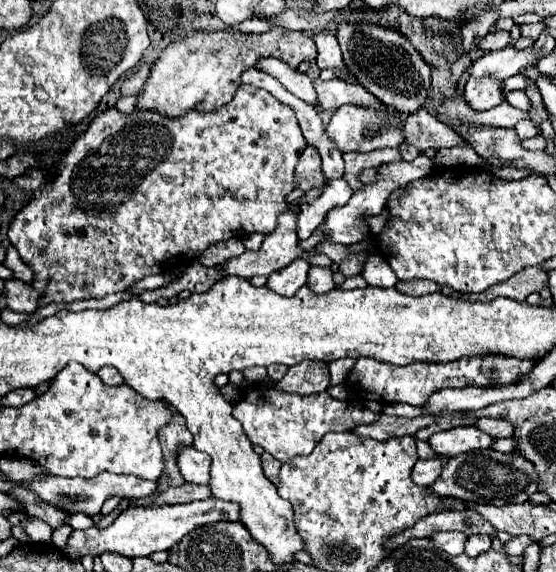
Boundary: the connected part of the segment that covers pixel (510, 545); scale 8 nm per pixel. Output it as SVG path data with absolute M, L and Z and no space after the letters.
M514 536L510 542L506 542L504 544L504 550L508 552L508 554L516 554L516 556L520 556L520 554L524 554L524 550L528 548L528 546L532 546L532 544L536 544L534 542L534 538L530 538L530 536Z

